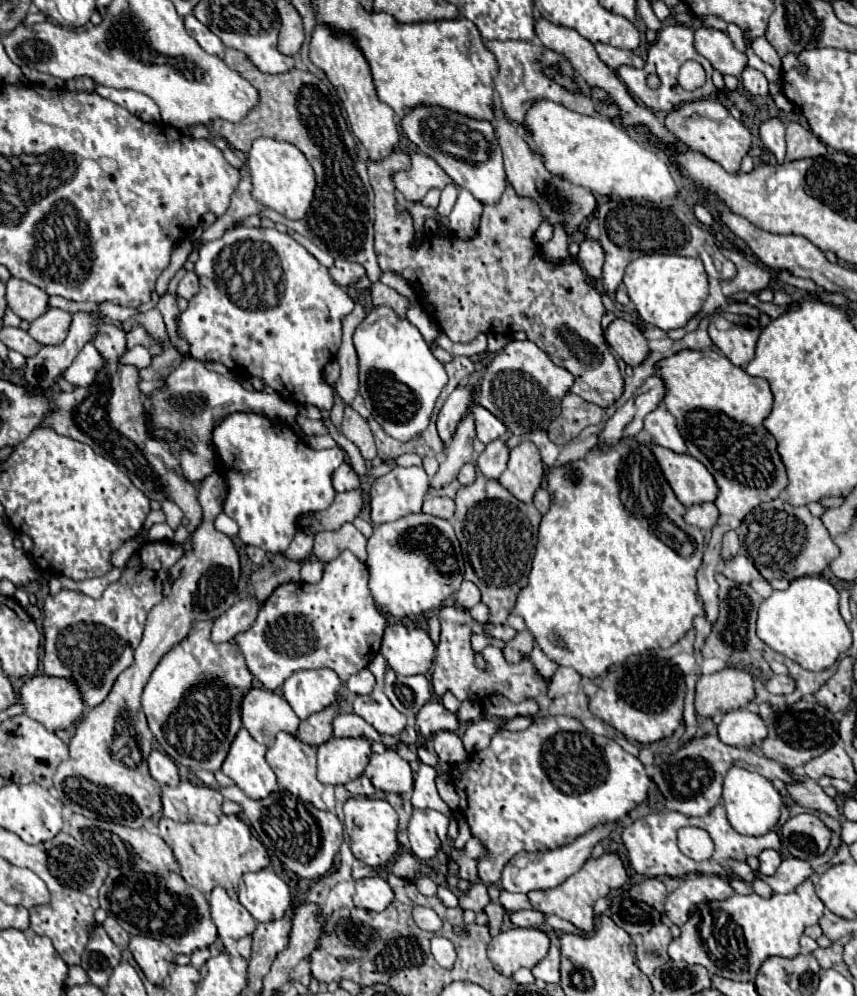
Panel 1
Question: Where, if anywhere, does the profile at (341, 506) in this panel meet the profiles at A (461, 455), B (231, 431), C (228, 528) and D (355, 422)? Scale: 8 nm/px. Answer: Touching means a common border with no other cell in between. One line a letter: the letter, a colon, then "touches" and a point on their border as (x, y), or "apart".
A: apart
B: touches (315, 511)
C: apart
D: apart

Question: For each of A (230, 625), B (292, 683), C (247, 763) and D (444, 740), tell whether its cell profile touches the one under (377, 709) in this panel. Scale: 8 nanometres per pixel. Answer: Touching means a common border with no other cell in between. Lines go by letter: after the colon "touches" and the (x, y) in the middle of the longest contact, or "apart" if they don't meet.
A: apart
B: apart
C: apart
D: apart

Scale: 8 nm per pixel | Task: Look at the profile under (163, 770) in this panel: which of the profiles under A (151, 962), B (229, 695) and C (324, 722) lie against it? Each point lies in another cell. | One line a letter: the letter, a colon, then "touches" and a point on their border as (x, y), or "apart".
A: apart
B: touches (169, 756)
C: apart

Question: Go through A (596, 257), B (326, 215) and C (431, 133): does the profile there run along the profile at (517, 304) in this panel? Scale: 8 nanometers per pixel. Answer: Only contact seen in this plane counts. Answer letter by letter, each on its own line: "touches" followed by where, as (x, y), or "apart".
A: touches (581, 267)
B: touches (372, 218)
C: touches (499, 197)

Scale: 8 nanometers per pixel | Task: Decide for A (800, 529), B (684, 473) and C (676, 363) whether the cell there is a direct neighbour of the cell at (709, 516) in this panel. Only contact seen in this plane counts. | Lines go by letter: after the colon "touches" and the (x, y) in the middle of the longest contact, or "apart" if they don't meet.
A: apart
B: touches (699, 503)
C: touches (717, 517)

